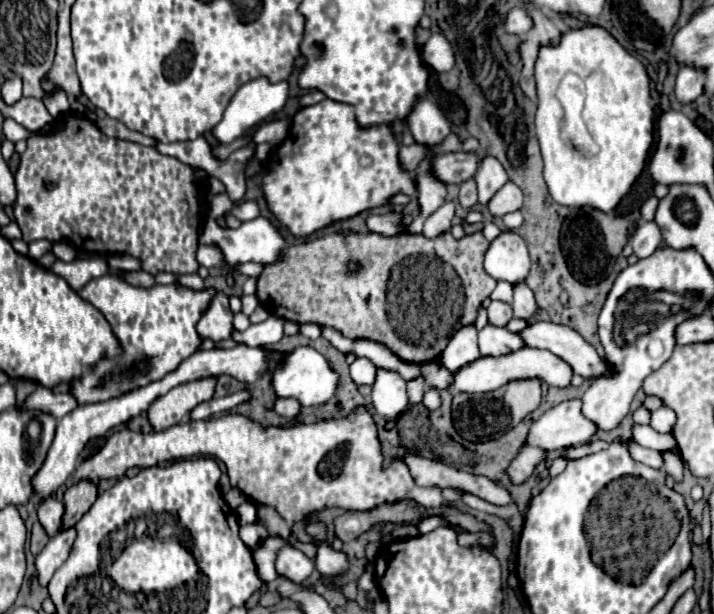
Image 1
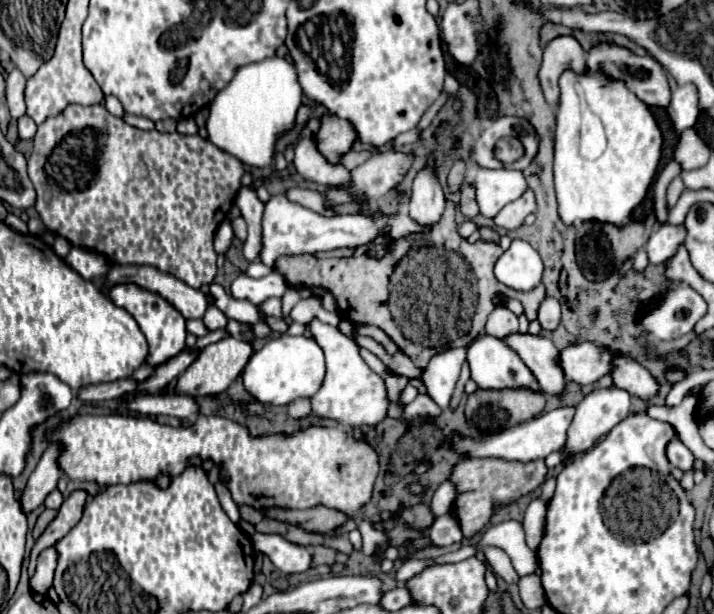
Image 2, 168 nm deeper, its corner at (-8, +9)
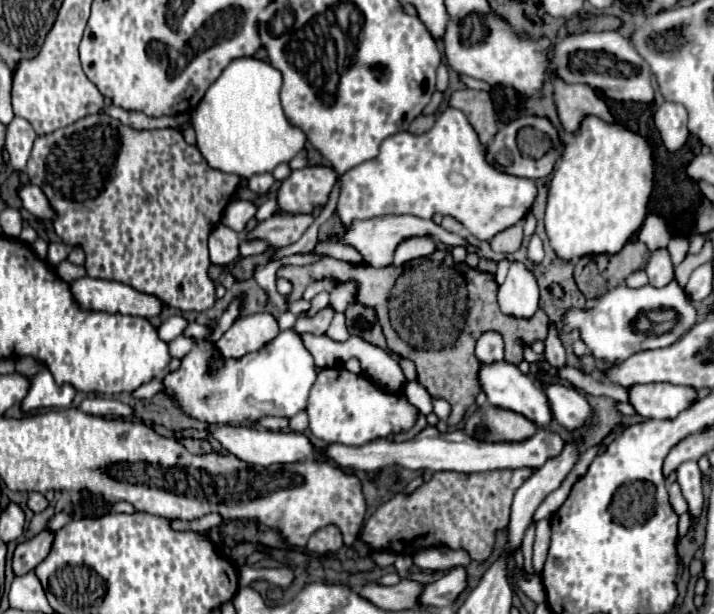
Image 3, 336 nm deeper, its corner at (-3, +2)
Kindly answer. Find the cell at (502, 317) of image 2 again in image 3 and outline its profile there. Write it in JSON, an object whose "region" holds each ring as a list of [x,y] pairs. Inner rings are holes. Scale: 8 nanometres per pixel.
{"region":[[[487,332],[483,334],[479,340],[477,340],[477,346],[475,346],[475,356],[479,358],[479,362],[495,362],[495,360],[501,360],[503,358],[503,336],[499,332]]]}

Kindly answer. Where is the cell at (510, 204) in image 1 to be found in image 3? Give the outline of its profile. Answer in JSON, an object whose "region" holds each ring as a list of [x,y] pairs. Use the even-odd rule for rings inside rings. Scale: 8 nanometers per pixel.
{"region":[[[523,218],[523,222],[517,222],[515,226],[509,226],[507,230],[503,230],[503,234],[497,234],[491,240],[491,248],[495,252],[503,252],[503,254],[519,250],[521,240],[523,240],[523,224],[525,224],[525,220],[527,218]]]}

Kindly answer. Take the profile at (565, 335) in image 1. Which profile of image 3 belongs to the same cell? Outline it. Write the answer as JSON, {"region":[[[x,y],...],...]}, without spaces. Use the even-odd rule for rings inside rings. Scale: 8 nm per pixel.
{"region":[[[667,382],[635,384],[627,388],[629,402],[643,418],[675,418],[695,402],[695,390]]]}

